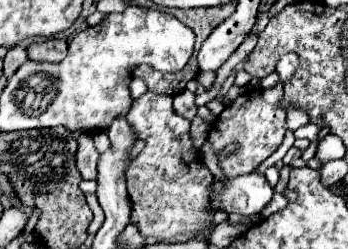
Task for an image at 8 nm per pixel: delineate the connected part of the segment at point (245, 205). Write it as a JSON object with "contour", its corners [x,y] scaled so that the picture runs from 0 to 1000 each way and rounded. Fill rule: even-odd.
{"contour":[[[595,558],[578,610],[586,622],[592,671],[603,671],[615,703],[609,847],[644,839],[649,855],[690,855],[690,863],[730,863],[759,847],[759,831],[782,807],[782,775],[787,775],[787,759],[770,743],[759,703],[707,695],[707,703],[655,719],[638,703],[609,582]]]}

